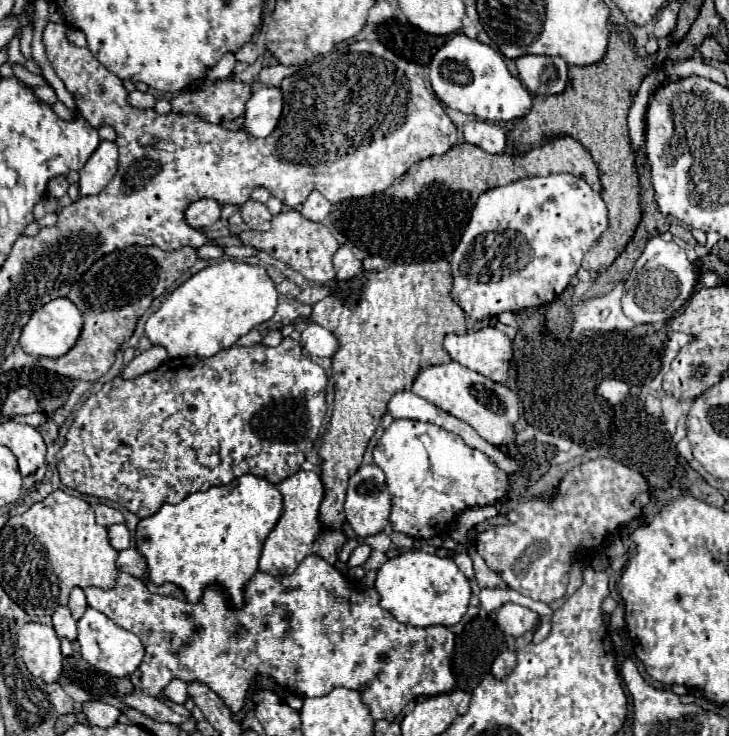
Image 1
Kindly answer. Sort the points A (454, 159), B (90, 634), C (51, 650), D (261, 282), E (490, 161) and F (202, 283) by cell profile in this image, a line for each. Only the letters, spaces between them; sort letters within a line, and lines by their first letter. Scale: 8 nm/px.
A E
B
C
D F

